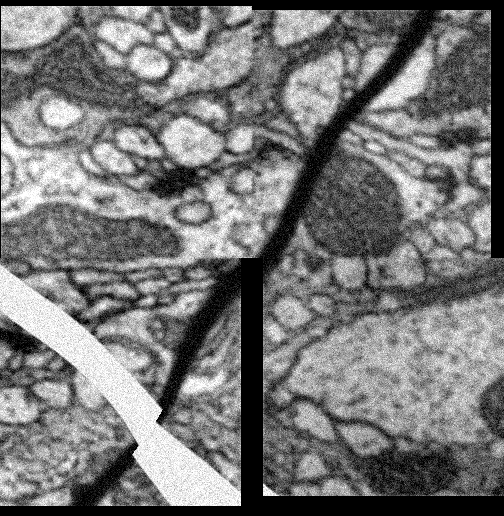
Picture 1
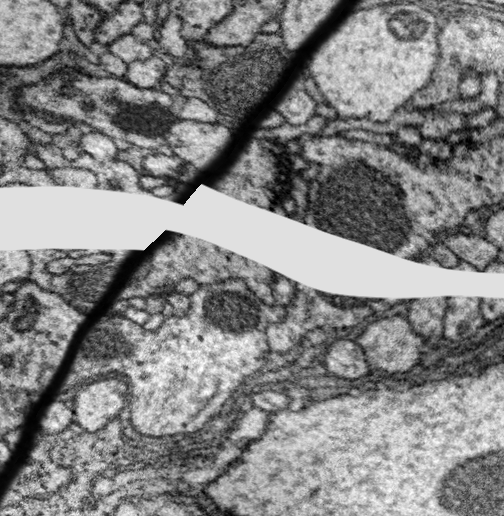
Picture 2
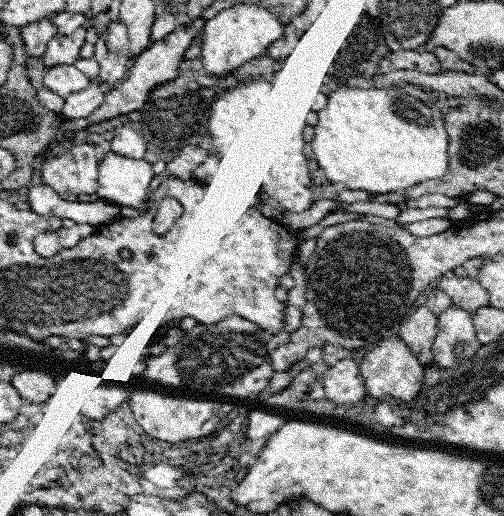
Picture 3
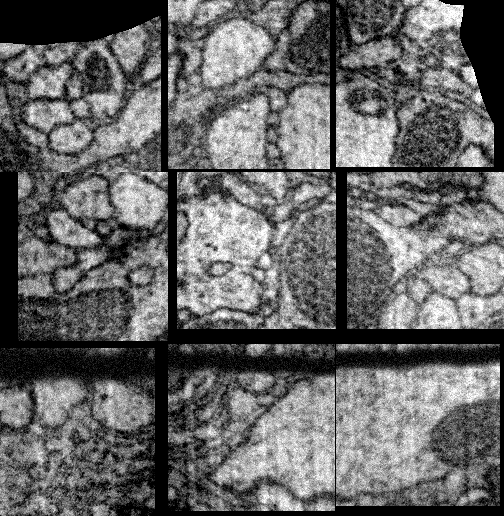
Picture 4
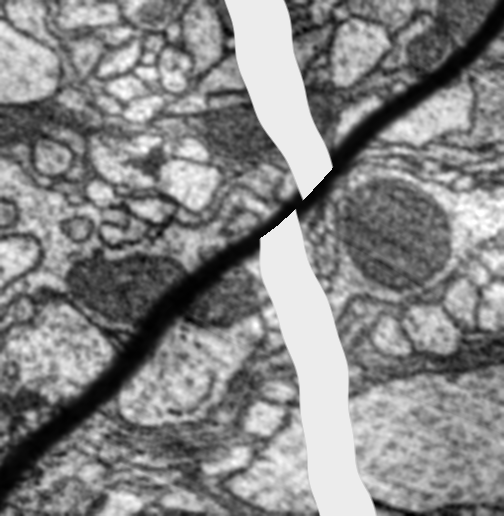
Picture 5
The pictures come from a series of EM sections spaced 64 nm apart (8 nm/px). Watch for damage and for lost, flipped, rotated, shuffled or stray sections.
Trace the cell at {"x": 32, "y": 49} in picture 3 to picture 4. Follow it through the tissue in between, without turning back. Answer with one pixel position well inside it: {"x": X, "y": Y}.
{"x": 20, "y": 68}

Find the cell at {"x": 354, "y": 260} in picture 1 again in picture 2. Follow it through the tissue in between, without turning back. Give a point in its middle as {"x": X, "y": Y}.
{"x": 344, "y": 361}

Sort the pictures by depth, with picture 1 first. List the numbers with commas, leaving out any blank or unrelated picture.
1, 4, 3, 5, 2

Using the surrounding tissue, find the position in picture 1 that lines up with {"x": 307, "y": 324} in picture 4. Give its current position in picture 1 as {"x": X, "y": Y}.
{"x": 319, "y": 254}

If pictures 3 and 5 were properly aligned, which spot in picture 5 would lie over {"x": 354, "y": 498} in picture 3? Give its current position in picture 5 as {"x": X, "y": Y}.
{"x": 416, "y": 487}

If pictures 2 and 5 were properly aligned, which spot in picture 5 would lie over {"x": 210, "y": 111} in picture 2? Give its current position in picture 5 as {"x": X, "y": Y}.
{"x": 204, "y": 150}

